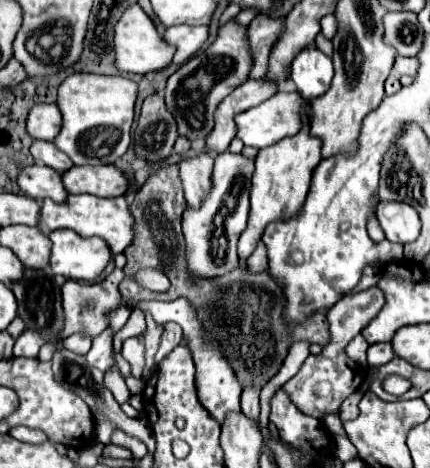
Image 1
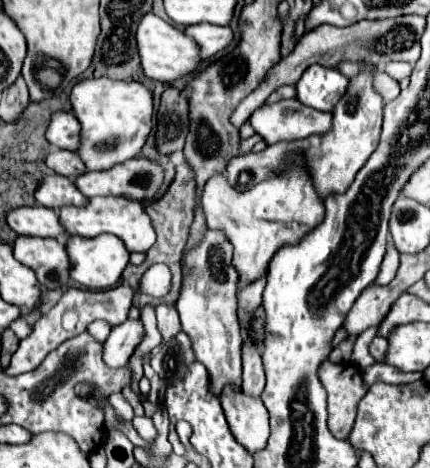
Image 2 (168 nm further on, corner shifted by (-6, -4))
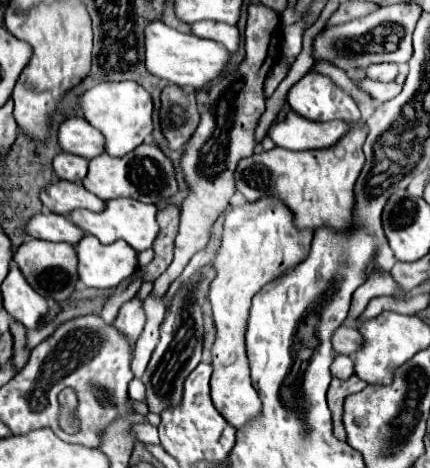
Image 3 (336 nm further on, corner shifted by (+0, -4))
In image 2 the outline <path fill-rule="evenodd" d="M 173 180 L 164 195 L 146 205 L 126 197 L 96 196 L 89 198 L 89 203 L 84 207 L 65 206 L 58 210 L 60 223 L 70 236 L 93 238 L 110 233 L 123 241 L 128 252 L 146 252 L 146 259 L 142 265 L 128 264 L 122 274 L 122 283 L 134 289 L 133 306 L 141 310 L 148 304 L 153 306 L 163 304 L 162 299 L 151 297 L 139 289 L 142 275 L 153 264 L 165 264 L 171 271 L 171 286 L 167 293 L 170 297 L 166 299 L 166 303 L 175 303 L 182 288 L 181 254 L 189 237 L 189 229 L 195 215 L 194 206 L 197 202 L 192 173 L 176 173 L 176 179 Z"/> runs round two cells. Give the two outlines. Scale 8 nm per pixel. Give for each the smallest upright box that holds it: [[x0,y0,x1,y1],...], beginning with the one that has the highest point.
[[122,173,197,310],[58,196,157,252]]

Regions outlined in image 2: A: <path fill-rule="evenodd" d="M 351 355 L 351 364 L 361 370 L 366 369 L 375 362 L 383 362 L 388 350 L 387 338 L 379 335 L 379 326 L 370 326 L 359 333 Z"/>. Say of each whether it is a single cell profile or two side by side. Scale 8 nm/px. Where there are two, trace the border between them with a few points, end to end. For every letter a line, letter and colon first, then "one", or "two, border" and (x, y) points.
A: two, border (378, 333), (367, 345), (367, 351), (375, 361)

